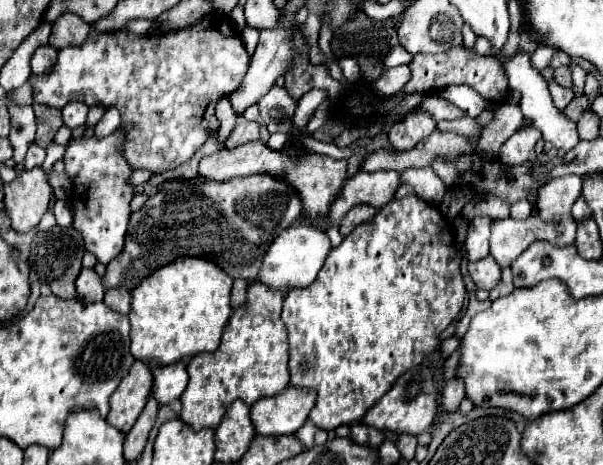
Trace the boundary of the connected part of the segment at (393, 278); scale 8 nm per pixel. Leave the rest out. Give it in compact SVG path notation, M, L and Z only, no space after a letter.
M409 194L403 200L391 200L383 208L377 210L375 218L369 222L359 224L349 236L343 238L343 242L337 248L331 248L323 268L319 270L315 282L307 288L293 288L287 292L283 302L281 320L287 328L287 344L289 344L289 370L291 370L291 384L301 388L315 388L317 390L317 402L309 414L311 422L325 430L335 430L341 424L353 424L359 422L365 412L395 384L395 380L405 374L405 370L419 366L431 352L441 348L441 332L459 316L465 300L465 282L459 270L459 254L455 248L455 236L449 228L449 222L439 212L437 206L429 206L425 200L421 200L417 194Z

